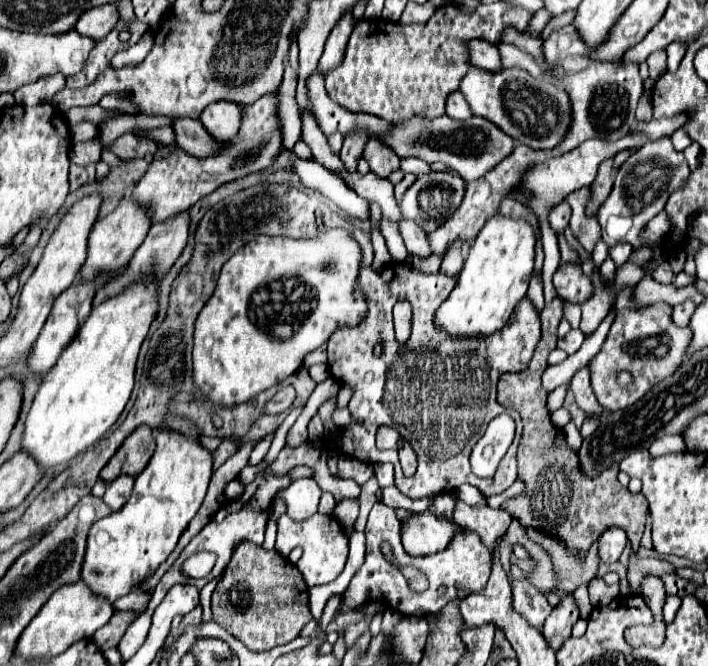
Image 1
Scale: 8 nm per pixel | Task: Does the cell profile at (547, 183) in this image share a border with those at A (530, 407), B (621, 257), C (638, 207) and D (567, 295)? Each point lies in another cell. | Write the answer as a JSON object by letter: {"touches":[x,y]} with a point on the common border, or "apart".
{"A":{"touches":[551,300]},"B":"apart","C":{"touches":[641,146]},"D":{"touches":[552,280]}}

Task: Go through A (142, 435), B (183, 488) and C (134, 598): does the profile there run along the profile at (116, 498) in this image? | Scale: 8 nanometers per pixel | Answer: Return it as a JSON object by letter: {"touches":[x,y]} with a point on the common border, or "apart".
{"A":{"touches":[121,475]},"B":{"touches":[128,499]},"C":"apart"}

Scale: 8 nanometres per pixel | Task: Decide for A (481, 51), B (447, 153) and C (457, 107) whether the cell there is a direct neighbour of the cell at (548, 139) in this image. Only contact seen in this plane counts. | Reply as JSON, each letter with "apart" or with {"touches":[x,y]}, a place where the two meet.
{"A":{"touches":[486,70]},"B":{"touches":[497,125]},"C":{"touches":[466,101]}}

